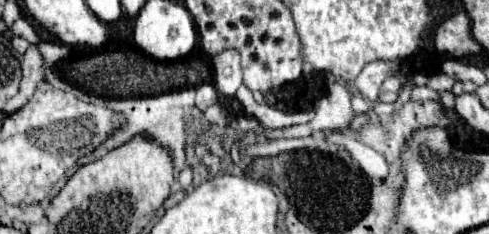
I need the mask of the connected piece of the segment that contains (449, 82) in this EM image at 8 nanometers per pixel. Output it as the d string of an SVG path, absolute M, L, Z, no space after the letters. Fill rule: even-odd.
M440 73L440 75L432 75L432 77L428 79L426 87L430 87L430 89L434 89L434 91L442 93L442 91L450 91L450 87L452 87L454 83L456 83L456 79L454 79L454 77L448 77L448 75Z

